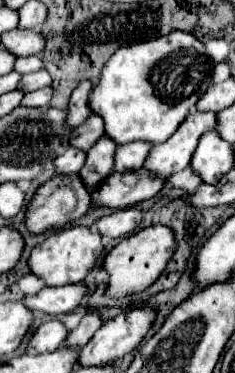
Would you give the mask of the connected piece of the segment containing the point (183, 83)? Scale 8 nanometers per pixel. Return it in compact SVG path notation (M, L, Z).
M173 30L167 36L147 40L147 42L137 42L131 46L123 46L119 52L107 60L99 82L95 84L91 92L91 110L95 114L101 114L105 120L105 134L113 138L117 144L127 144L135 140L143 142L165 142L187 118L191 108L199 102L199 98L207 92L207 88L213 84L213 66L215 62L207 56L207 48L201 40L195 38L191 32L183 30Z

